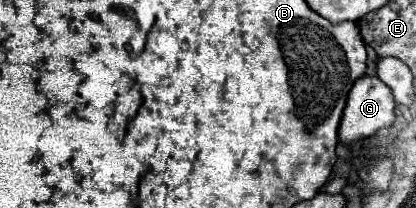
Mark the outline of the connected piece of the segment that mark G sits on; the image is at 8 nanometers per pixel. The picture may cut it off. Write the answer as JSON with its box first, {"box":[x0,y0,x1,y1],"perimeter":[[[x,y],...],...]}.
{"box":[339,75,395,143],"perimeter":[[[363,75],[355,81],[355,85],[351,87],[351,93],[347,95],[347,105],[343,109],[343,117],[339,125],[339,139],[343,143],[351,143],[361,137],[371,137],[381,127],[391,127],[393,121],[395,121],[395,99],[391,89],[377,77]]]}

